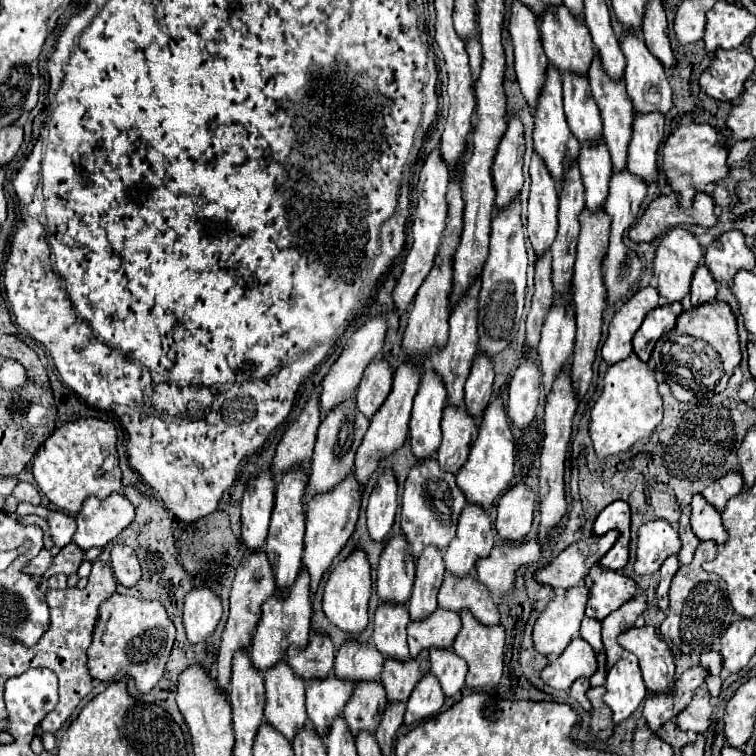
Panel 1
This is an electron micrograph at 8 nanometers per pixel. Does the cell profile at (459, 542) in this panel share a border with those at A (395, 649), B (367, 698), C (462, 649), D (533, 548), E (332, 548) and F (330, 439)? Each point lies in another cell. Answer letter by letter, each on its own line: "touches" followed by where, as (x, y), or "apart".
A: apart
B: apart
C: apart
D: touches (483, 556)
E: apart
F: apart

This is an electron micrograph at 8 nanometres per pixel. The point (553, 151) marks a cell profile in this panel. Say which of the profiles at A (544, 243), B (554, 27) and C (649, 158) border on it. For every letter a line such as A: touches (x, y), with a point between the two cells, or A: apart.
A: touches (546, 166)
B: touches (555, 67)
C: apart

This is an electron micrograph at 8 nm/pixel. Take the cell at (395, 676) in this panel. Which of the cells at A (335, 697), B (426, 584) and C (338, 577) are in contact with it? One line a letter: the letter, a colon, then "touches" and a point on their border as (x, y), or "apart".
A: apart
B: apart
C: apart

